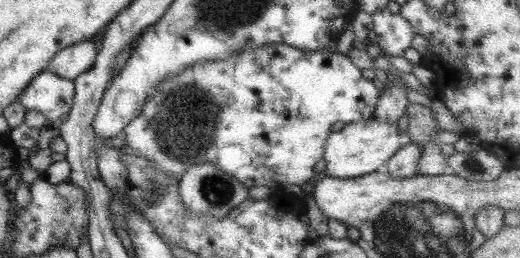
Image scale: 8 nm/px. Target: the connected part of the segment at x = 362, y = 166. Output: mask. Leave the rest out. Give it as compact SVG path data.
M375 118L348 123L336 132L330 132L323 145L325 161L323 173L337 179L351 179L381 170L383 164L400 148L405 140L395 122L379 122Z

